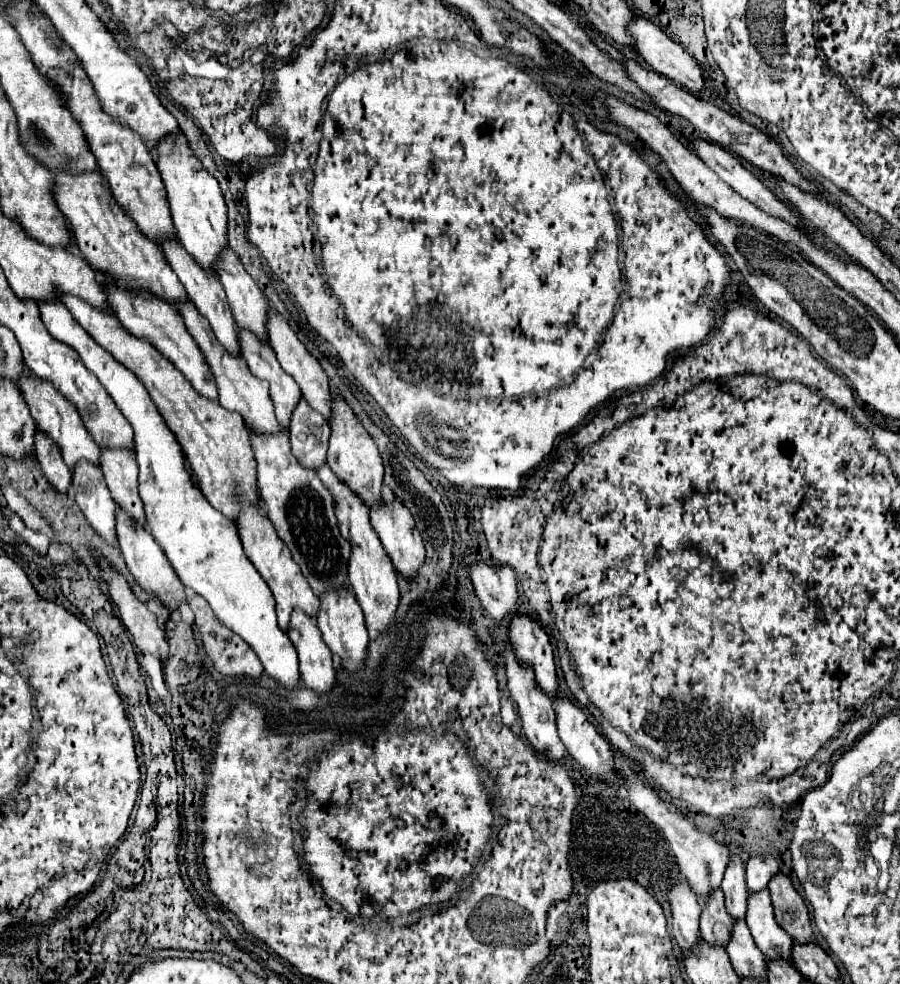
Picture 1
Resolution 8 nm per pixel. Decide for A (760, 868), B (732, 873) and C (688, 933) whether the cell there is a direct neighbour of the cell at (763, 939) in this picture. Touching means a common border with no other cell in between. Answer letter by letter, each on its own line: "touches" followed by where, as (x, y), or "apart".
A: touches (757, 890)
B: touches (746, 905)
C: apart

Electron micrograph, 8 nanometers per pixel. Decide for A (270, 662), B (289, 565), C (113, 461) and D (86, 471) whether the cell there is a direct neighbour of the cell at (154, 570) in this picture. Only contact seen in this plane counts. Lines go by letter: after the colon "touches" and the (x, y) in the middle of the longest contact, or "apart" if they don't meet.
A: touches (166, 558)
B: apart
C: touches (131, 517)
D: touches (115, 526)

